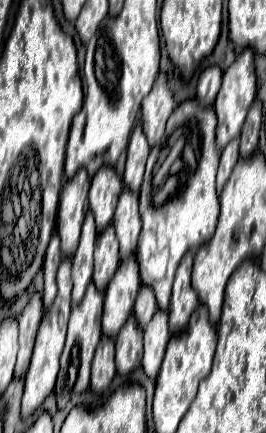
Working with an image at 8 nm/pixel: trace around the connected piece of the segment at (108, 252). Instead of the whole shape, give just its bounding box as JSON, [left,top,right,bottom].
[93,226,119,292]

